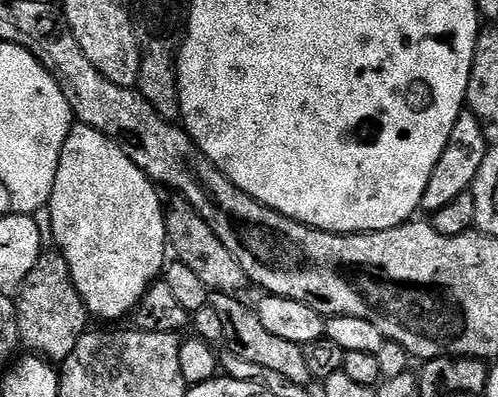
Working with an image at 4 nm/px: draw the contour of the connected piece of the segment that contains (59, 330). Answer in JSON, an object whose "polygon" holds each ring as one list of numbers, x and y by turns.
{"polygon":[[51,249,51,252,42,252,39,261,36,262,35,269,28,274,27,281,21,287,16,298,17,320,19,321,20,344,28,352,42,355,45,359,53,363,62,363,70,356,71,350,79,343,79,337,85,335,90,322,90,315,82,298,79,297,78,290,74,287,71,277,70,266,60,252]]}

